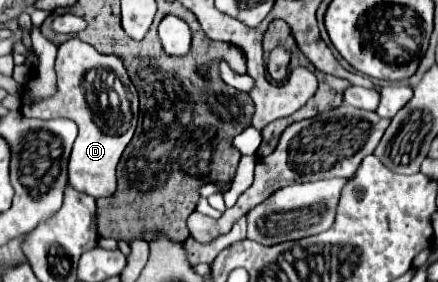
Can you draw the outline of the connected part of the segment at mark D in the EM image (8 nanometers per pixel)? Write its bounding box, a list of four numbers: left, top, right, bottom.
[22,39,139,199]

